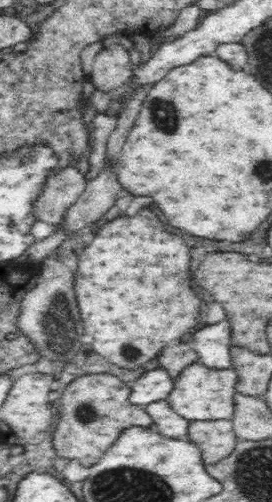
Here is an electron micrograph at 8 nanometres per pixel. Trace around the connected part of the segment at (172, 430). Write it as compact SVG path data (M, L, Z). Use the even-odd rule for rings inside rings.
M165 401L150 403L144 407L145 413L152 417L154 430L168 439L188 439L190 421L175 413L175 410Z

